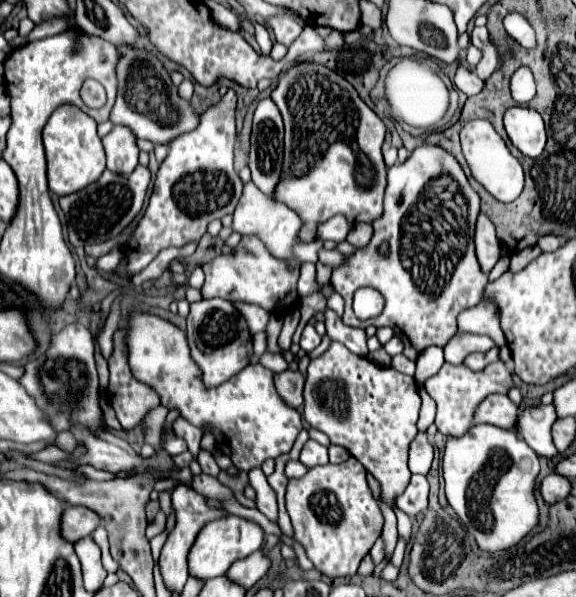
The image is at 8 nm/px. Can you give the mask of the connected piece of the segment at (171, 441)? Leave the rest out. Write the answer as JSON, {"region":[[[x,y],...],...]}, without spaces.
{"region":[[[170,410],[168,412],[168,418],[166,418],[166,422],[164,422],[164,426],[162,426],[162,432],[164,432],[164,450],[168,452],[168,454],[172,454],[172,456],[176,456],[176,454],[180,454],[180,452],[186,452],[186,442],[182,440],[182,438],[178,438],[176,434],[174,434],[174,430],[172,430],[172,422],[180,416],[180,414],[176,414],[178,410]]]}

